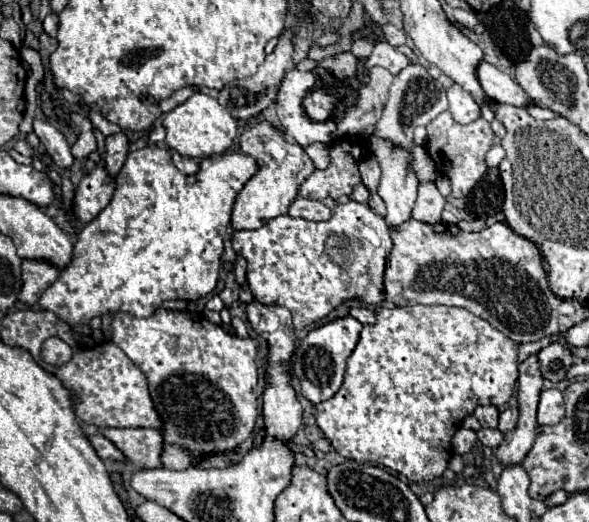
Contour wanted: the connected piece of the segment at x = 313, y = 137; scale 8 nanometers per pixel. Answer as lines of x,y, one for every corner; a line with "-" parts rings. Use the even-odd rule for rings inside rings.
292,68
282,80
276,100
276,112
284,130
294,136
300,146
308,146
314,142
330,144
334,140
332,132
336,130
336,122
332,118
326,122
314,122
302,108
302,100
314,88
314,82
316,78
310,72

